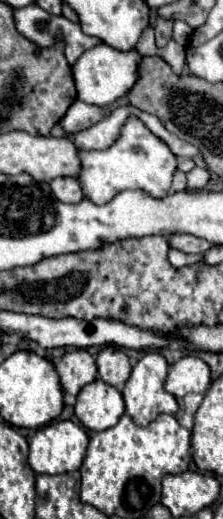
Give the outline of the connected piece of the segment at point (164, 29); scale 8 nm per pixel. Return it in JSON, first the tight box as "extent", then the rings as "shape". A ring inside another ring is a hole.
{"extent":[155,18,173,46],"shape":[[[157,18],[157,26],[155,26],[157,46],[165,46],[171,40],[171,34],[173,34],[173,20]]]}

